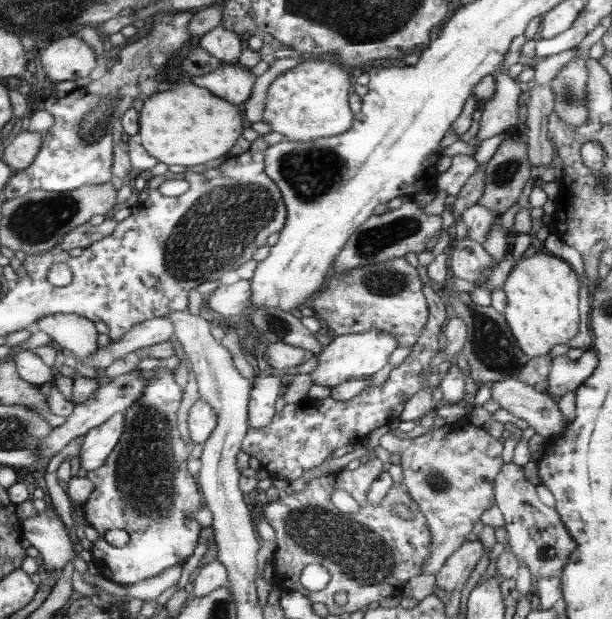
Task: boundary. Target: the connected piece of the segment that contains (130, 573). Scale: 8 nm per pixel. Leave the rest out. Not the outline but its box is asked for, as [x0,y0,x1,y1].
[81,368,207,585]

